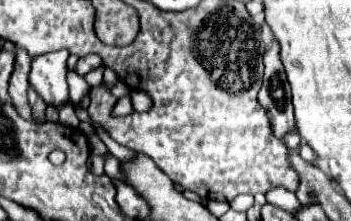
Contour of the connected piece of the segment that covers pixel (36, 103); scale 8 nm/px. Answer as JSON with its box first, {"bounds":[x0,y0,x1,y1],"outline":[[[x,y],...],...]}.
{"bounds":[29,88,47,120],"outline":[[[29,88],[29,104],[31,104],[31,108],[33,108],[33,120],[43,120],[47,104],[45,104],[43,98],[39,98],[39,94],[35,94],[35,90],[31,90],[31,88]]]}

